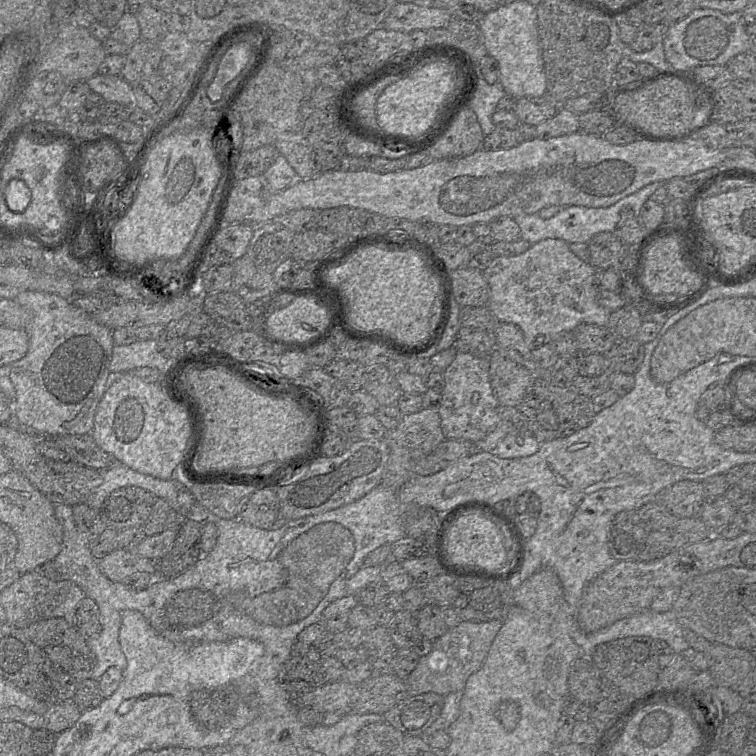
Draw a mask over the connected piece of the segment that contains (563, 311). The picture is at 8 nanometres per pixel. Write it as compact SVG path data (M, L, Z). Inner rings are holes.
M544 239L522 254L514 256L494 256L489 266L483 271L490 286L488 308L499 322L518 326L532 348L537 348L564 332L573 332L581 323L608 327L610 313L598 303L596 269L576 256L569 243L562 239Z

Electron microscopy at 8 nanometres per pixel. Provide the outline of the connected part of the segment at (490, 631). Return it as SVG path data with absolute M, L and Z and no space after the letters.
M461 620L457 626L448 628L433 641L431 650L419 657L416 667L405 678L408 696L427 692L447 695L451 692L463 691L468 677L484 663L502 624L500 620L486 622Z

